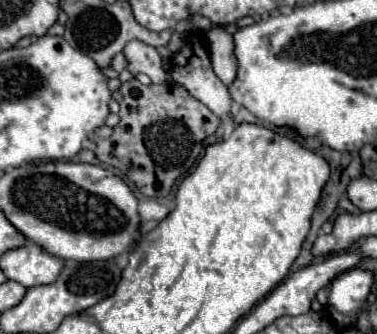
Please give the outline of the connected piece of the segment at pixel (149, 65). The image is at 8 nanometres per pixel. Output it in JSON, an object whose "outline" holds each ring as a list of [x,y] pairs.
{"outline":[[[140,40],[128,42],[126,50],[122,50],[126,60],[128,60],[128,72],[132,72],[134,76],[144,72],[152,78],[154,84],[164,82],[164,70],[162,70],[162,58],[158,54],[158,50],[154,46],[148,46]]]}

